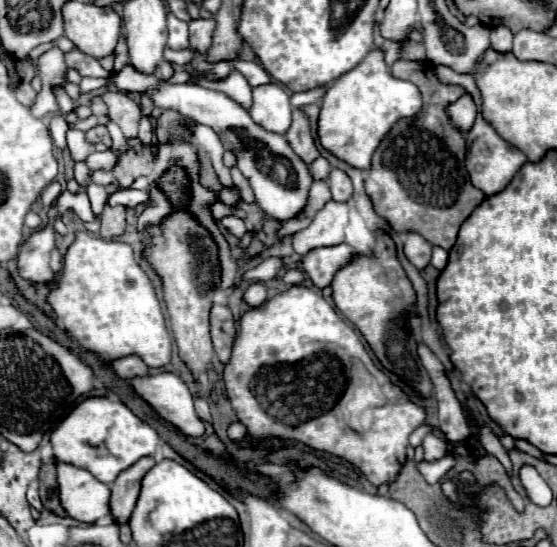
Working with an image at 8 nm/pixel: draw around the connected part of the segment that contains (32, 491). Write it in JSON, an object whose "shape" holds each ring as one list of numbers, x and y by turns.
{"shape":[[34,480,34,482,30,484,30,488,28,488,28,492,26,492,26,500,28,500,28,504,30,504,32,508,42,510,42,502,40,502,40,498,38,498,38,480]]}

